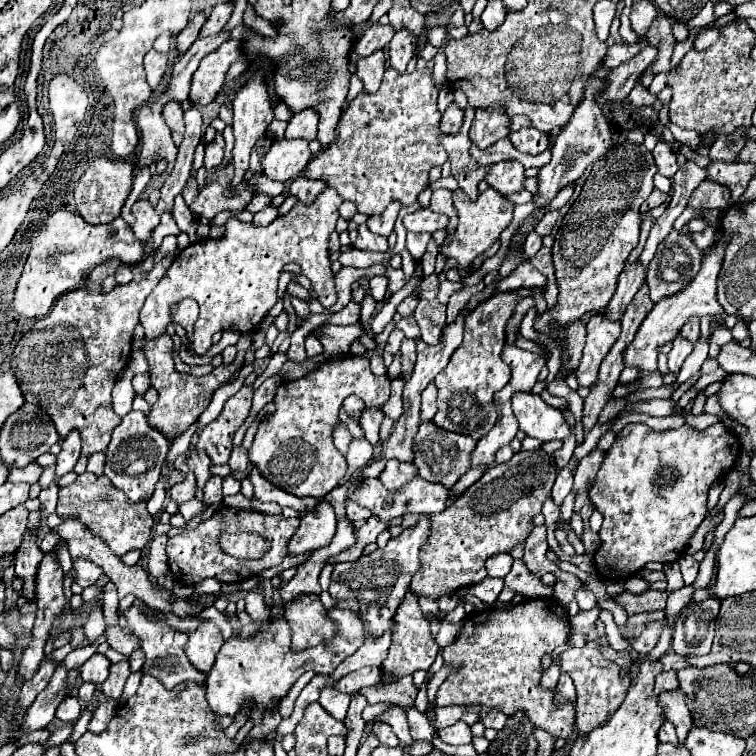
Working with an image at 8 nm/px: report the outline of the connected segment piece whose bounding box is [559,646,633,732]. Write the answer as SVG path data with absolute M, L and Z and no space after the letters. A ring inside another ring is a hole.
M583 646L583 648L569 648L559 656L559 668L563 674L569 674L575 682L577 688L577 704L575 704L575 730L577 732L591 732L593 728L597 728L599 724L603 724L607 720L607 716L611 714L611 710L617 710L617 706L621 704L621 700L625 698L629 684L631 684L631 668L633 662L629 664L629 670L625 674L625 678L621 678L621 666L605 660L603 654L599 652L599 648L595 646Z

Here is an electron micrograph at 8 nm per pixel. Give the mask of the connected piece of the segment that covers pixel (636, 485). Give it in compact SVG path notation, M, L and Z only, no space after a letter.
M627 424L607 450L589 490L593 506L603 514L601 546L593 556L599 574L609 580L623 580L637 574L647 562L677 562L689 538L707 516L707 490L735 466L739 454L741 442L723 424L713 424L707 430L695 430L685 424L679 430L667 432L655 432L647 424Z

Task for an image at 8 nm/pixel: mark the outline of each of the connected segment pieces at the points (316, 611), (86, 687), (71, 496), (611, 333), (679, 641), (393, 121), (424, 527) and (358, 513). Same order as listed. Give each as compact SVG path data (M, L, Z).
M301 594L287 602L283 616L293 630L293 650L317 646L335 634L335 624L327 618L327 610L315 594Z
M84 682L79 687L78 698L85 703L92 702L98 707L100 703L99 700L94 695L95 691L96 691L95 684L90 682Z
M85 472L77 476L77 480L69 486L59 488L59 500L57 500L57 516L61 520L77 520L87 526L89 532L99 536L117 556L127 554L129 550L143 550L153 534L153 516L147 512L149 498L143 498L139 502L131 502L125 498L123 490L113 486L109 478L93 476L91 472Z
M601 312L591 316L591 320L587 322L587 342L583 348L583 358L577 368L579 386L591 386L595 382L599 364L607 356L609 348L615 344L619 332L621 332L619 322L605 320Z
M707 598L703 602L689 602L675 620L673 652L681 656L703 656L711 650L715 636L713 624L719 614L721 602Z
M387 68L381 88L375 94L361 92L349 104L337 124L335 142L329 148L323 148L309 162L305 176L327 180L327 184L333 186L343 200L355 202L357 210L367 216L381 214L393 200L399 200L403 206L411 206L417 202L417 196L429 186L429 170L433 166L441 166L447 160L447 152L439 142L439 120L441 112L437 110L437 88L431 80L431 70L425 68L397 76L397 72Z
M421 514L415 526L405 528L397 538L391 538L383 550L377 548L371 554L363 554L359 560L335 564L335 570L331 574L329 594L335 600L343 598L343 600L359 602L359 612L361 618L367 622L365 630L371 638L379 638L383 632L387 632L393 626L391 620L393 612L397 610L397 604L401 604L403 596L407 594L413 574L421 568L419 552L427 542L429 532L431 532L431 516Z
M347 504L347 516L351 522L355 520L367 520L371 516L371 510L365 508L365 506L359 506L359 504Z

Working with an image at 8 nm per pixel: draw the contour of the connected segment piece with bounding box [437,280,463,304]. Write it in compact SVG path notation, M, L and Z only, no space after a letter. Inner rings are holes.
M443 280L443 282L441 282L441 286L439 286L439 294L437 294L439 302L447 304L449 296L451 296L451 294L455 294L455 292L459 292L461 288L463 288L463 282L451 282L451 280Z

